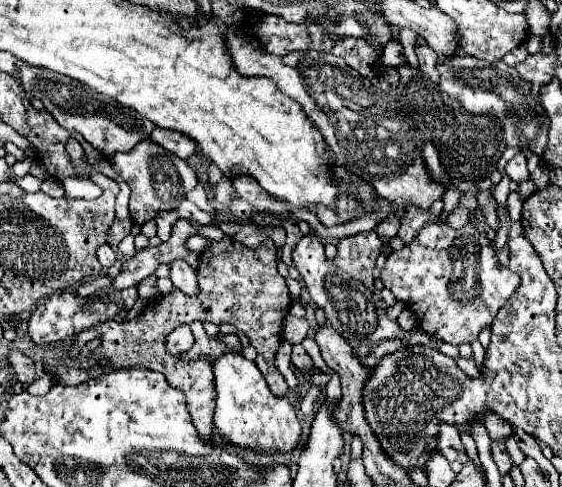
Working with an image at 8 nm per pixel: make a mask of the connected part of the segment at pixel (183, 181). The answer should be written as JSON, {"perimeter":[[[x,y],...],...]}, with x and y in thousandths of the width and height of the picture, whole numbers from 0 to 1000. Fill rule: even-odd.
{"perimeter":[[[256,281],[235,310],[206,314],[199,322],[199,343],[235,388],[231,441],[238,458],[260,458],[274,450],[281,433],[313,429],[331,396],[338,396],[352,376],[349,355],[327,326],[317,326],[302,310],[292,310],[292,302],[274,294],[267,281]]]}

